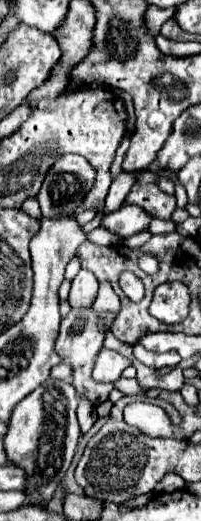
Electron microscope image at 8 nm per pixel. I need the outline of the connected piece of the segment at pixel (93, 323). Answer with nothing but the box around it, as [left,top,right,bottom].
[55,308,146,406]

